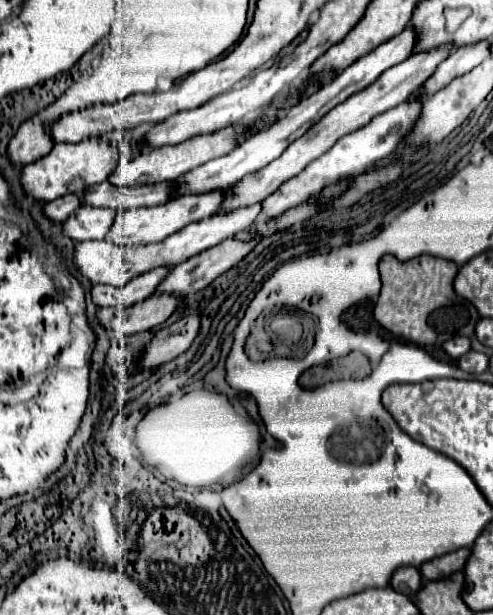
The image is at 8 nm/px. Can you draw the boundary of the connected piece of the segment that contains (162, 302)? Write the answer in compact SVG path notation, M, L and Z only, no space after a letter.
M153 294L145 298L145 302L137 302L125 310L101 308L97 312L97 318L103 326L109 326L119 334L129 336L163 324L177 310L179 302L181 300L177 300L177 296Z

